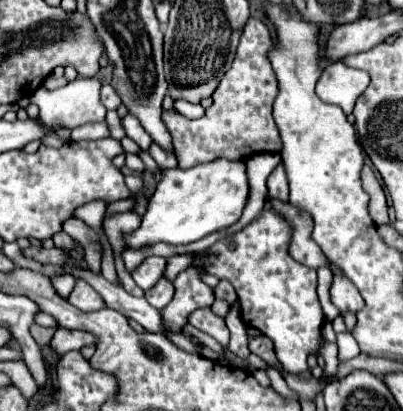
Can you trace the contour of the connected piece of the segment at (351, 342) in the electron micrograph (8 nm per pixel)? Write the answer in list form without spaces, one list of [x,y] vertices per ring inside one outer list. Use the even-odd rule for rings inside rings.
[[[344,331],[338,335],[338,361],[348,361],[352,357],[356,357],[360,353],[360,347],[356,343],[356,339]]]

